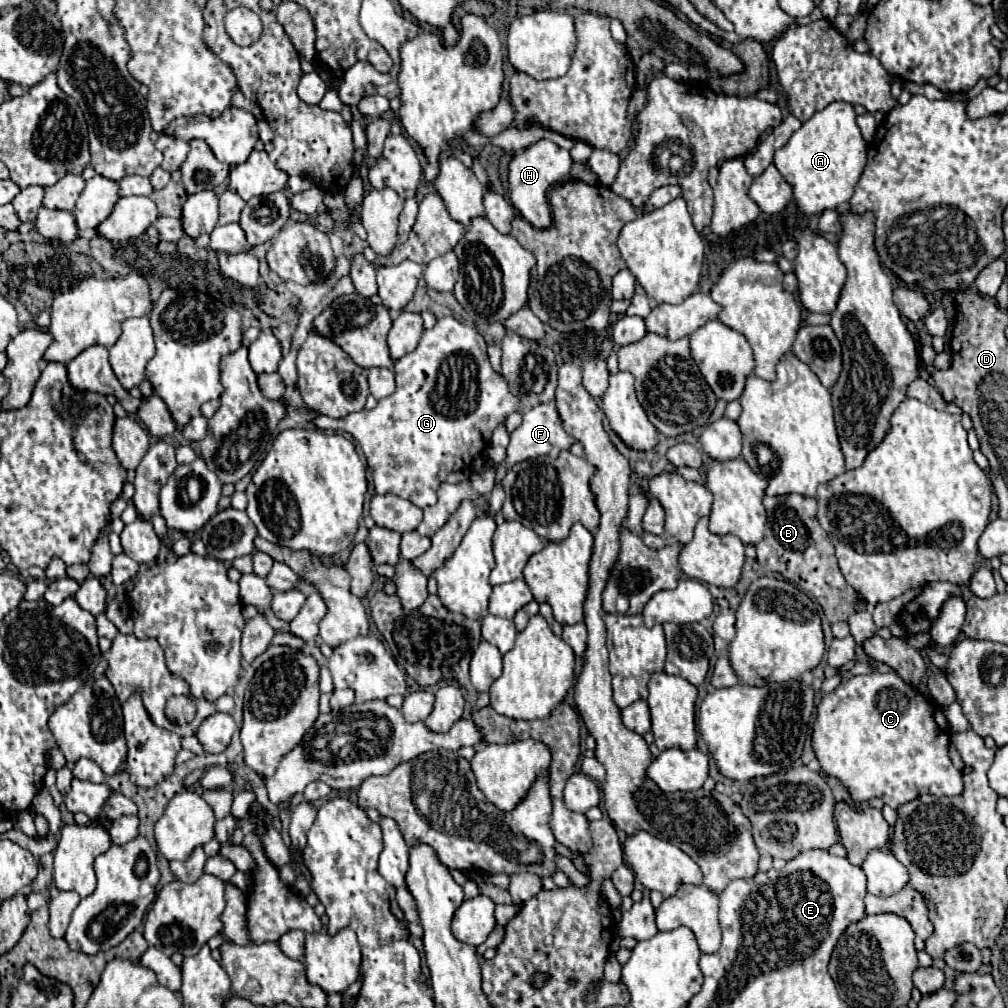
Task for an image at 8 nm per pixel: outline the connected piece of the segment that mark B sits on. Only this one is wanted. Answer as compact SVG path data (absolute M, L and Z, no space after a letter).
M785 494L773 498L765 496L763 504L767 510L767 532L757 544L757 562L767 572L781 574L785 580L797 584L805 594L811 594L821 604L829 622L847 620L853 612L865 610L865 600L843 578L833 554L833 542L815 518L817 500L801 494Z

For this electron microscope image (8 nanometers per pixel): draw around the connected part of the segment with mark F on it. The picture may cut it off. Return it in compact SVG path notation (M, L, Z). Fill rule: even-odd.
M539 404L535 408L531 408L529 412L523 414L523 422L511 432L511 440L509 446L505 450L505 464L507 468L513 468L517 462L529 460L529 458L537 458L537 456L551 456L555 458L561 450L567 450L575 440L563 430L559 414L555 404Z

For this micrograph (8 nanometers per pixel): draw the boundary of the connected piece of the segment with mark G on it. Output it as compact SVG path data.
M449 316L437 320L437 324L431 330L425 330L419 340L419 346L411 354L395 362L395 384L395 392L387 398L381 398L373 410L351 412L345 418L317 416L311 422L321 430L349 432L363 448L363 454L373 476L375 492L393 492L419 508L427 506L423 510L423 520L417 526L417 532L421 536L433 536L463 500L479 500L481 508L485 508L487 498L475 492L469 486L469 482L449 484L445 482L445 478L453 470L463 470L473 464L473 460L487 448L493 430L507 418L507 414L517 410L517 398L509 394L507 382L491 368L483 336L473 326L461 324Z

